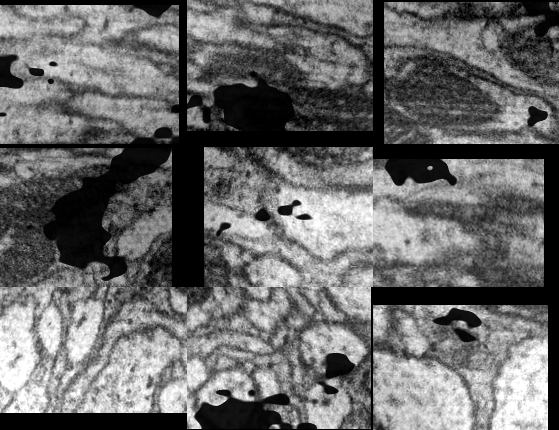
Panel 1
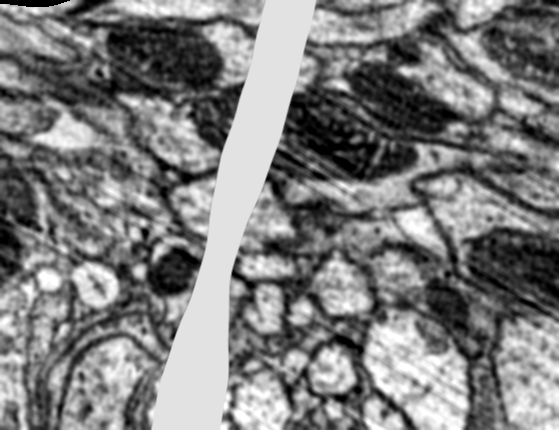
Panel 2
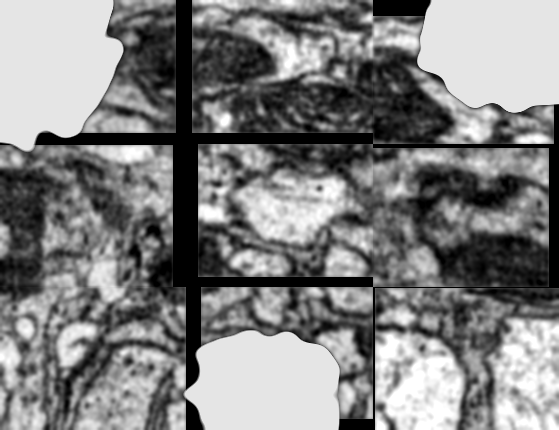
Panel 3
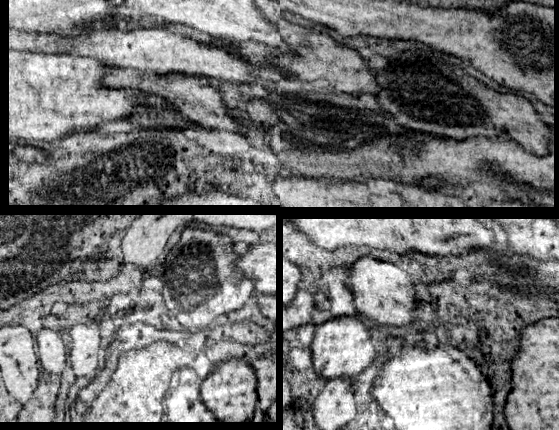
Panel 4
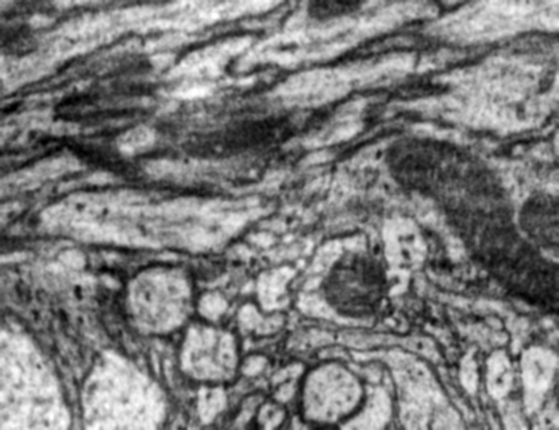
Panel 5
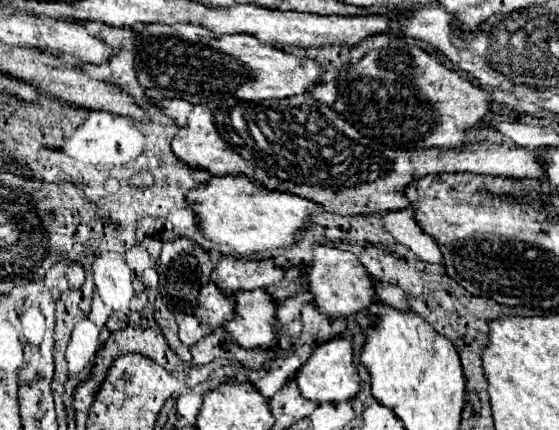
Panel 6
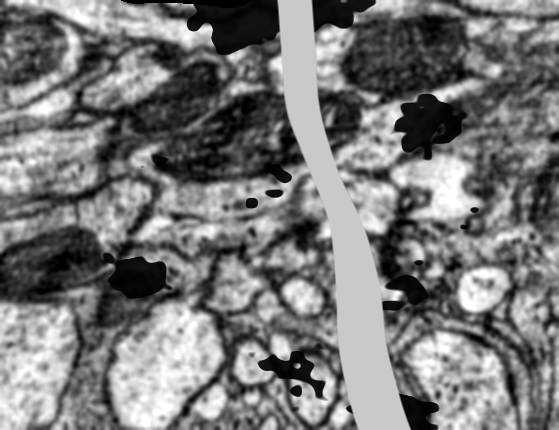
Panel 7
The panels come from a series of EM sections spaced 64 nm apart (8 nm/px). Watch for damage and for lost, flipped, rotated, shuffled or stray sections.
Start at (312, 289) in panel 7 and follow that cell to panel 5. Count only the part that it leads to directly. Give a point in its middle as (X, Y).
(250, 322)

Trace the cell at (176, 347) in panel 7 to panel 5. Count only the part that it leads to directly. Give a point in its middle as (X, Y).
(120, 408)

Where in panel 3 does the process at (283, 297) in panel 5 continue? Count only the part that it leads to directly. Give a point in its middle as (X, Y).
(248, 263)

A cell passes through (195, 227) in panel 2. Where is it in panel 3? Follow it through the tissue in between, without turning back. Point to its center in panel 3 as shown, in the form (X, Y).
(285, 207)

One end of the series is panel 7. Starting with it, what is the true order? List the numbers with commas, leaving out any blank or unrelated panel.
7, 2, 6, 3, 1, 4, 5

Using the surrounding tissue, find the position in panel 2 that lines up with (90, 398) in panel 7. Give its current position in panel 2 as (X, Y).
(476, 408)

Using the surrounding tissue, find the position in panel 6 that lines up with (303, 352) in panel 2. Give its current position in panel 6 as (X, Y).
(287, 359)

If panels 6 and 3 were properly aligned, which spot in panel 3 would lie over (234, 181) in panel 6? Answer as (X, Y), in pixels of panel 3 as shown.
(257, 176)

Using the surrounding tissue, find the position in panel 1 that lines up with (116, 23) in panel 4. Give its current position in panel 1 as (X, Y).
(106, 52)

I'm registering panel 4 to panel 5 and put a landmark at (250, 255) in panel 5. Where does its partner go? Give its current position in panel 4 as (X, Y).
(306, 247)

